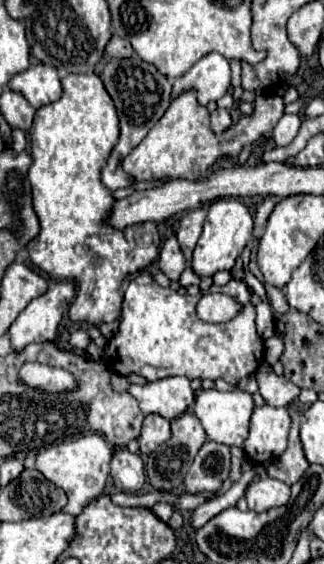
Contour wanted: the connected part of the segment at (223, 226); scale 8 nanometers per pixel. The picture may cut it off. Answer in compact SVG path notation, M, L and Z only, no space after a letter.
M225 198L225 200L213 202L209 206L209 214L203 224L201 238L193 250L191 266L193 266L195 274L199 274L203 278L203 276L213 276L219 270L231 270L237 256L249 242L251 234L253 234L253 214L249 212L249 208L243 202L239 202L237 198Z

